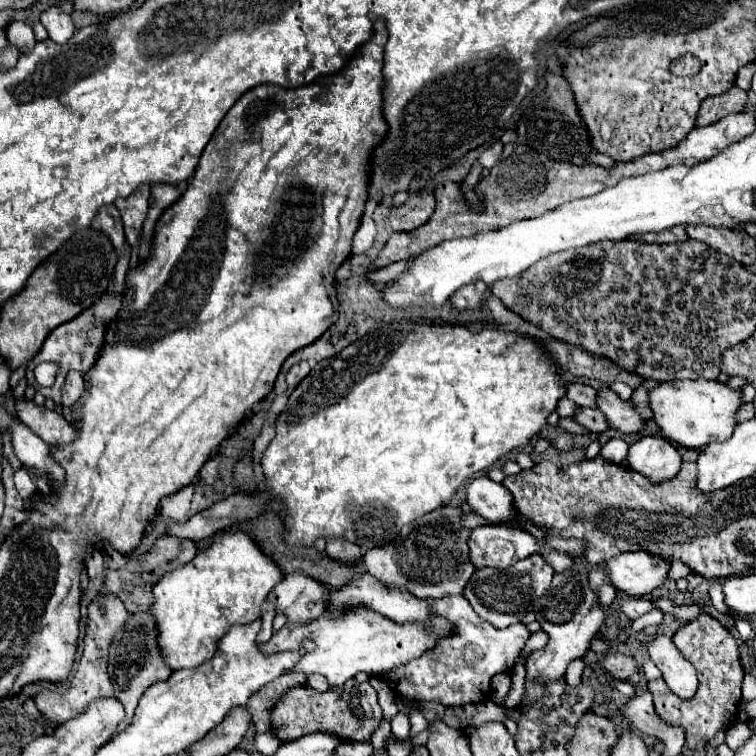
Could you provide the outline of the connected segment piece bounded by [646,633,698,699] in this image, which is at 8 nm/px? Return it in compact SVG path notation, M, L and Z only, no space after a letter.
M668 633L654 637L652 641L648 641L646 647L650 659L662 671L662 679L666 681L666 685L680 699L690 699L698 689L698 671L694 669L694 663L678 653L678 647Z

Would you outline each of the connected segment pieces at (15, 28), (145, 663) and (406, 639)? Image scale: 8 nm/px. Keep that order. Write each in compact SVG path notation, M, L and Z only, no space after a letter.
M12 21L12 23L6 27L6 33L8 33L8 41L10 41L12 45L16 45L18 49L28 51L28 49L36 43L32 27L28 27L28 23L24 23L24 21Z
M148 611L132 613L132 617L122 627L122 633L118 633L114 637L114 641L110 645L108 673L110 673L112 685L114 685L116 699L124 705L124 711L126 711L126 717L120 721L118 729L114 731L114 735L118 735L120 731L124 731L132 723L132 717L134 717L134 711L136 711L136 705L138 705L142 693L150 685L154 685L158 681L166 681L172 673L160 657L160 651L158 651L158 645L156 645L156 627L154 627L154 621L150 619Z
M356 607L356 609L342 613L340 617L322 615L310 623L286 623L278 633L272 635L272 639L268 643L260 645L260 651L268 655L268 653L304 649L302 643L306 639L310 639L310 641L314 641L316 647L312 651L306 651L300 657L300 661L292 669L286 671L286 675L302 673L302 675L310 677L316 673L316 675L326 677L330 687L338 687L360 671L376 677L386 669L408 663L410 659L416 659L424 651L434 647L434 643L440 635L448 635L448 633L450 633L450 623L442 621L442 619L432 619L430 629L424 629L420 623L418 625L416 623L398 625L372 609Z

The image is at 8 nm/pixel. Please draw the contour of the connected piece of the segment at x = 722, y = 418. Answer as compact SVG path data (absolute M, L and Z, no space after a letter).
M664 381L648 391L650 409L654 413L654 421L660 427L662 435L680 445L690 449L706 447L714 441L726 441L734 427L736 419L734 413L742 403L740 391L730 389L726 383L718 381Z

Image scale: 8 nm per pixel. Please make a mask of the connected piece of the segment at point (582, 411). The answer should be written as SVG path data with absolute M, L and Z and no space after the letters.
M578 407L576 413L572 415L572 419L574 419L576 423L580 423L582 427L586 427L588 431L598 433L598 435L610 429L608 423L606 423L606 419L602 419L602 417L604 417L604 415L602 415L598 409L590 409L590 407Z

